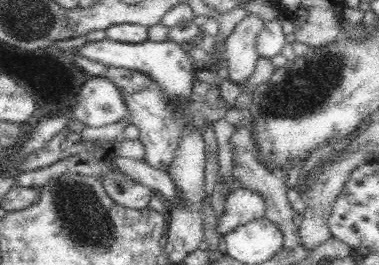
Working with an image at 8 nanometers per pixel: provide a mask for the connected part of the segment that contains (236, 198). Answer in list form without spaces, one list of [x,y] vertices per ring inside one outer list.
[[[244,186],[230,193],[226,198],[225,207],[225,215],[217,218],[218,237],[236,229],[239,225],[265,217],[266,197],[262,192]]]

